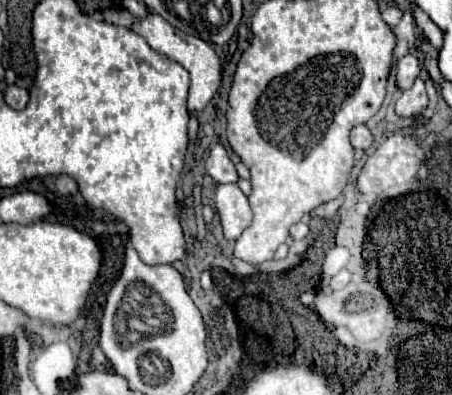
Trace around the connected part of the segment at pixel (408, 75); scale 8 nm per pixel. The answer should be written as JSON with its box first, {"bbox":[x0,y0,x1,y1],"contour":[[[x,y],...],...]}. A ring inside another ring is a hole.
{"bbox":[396,54,420,90],"contour":[[[406,54],[396,62],[396,86],[398,90],[408,90],[420,72],[420,62],[414,54]]]}

